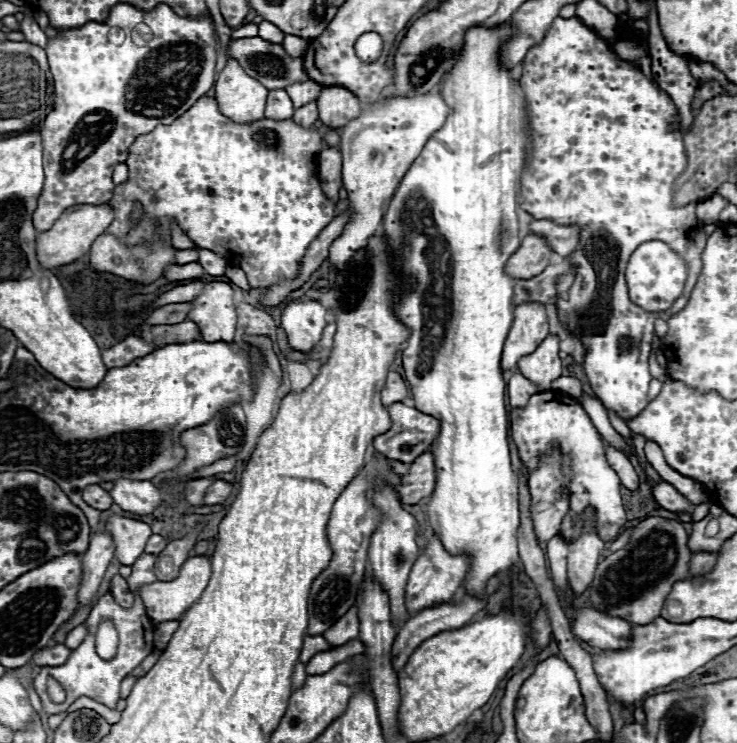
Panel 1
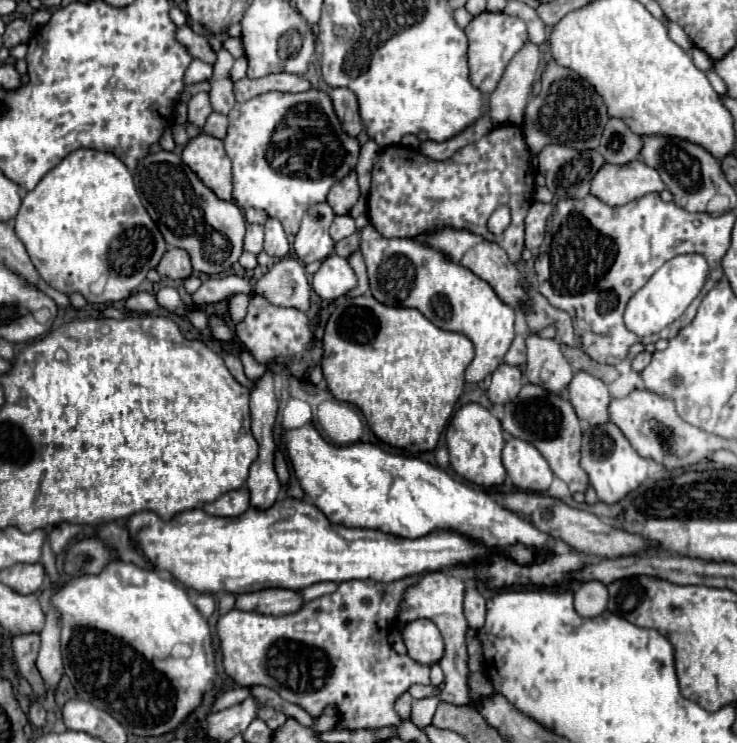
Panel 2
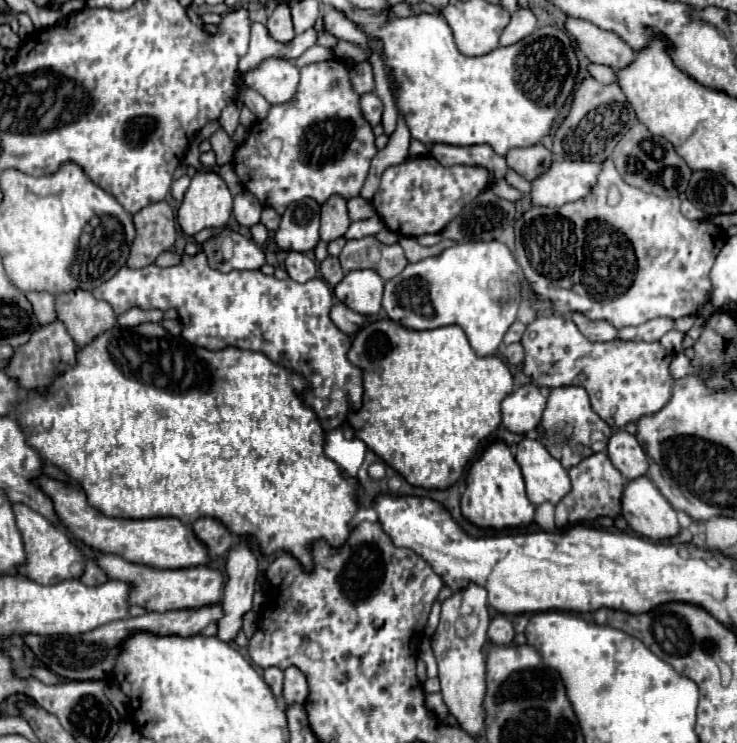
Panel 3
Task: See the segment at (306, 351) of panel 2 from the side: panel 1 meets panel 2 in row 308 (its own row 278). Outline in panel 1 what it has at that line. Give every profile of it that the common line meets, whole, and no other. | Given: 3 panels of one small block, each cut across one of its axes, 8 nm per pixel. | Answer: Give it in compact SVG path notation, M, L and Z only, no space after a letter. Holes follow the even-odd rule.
M202 96L190 110L186 110L178 120L174 120L174 124L160 124L158 128L154 128L152 132L148 132L146 136L138 136L138 140L134 140L134 144L130 146L130 154L128 154L128 180L124 184L118 184L116 190L114 190L114 196L110 200L110 206L114 208L116 212L116 218L114 222L108 226L106 234L116 234L122 242L126 244L140 244L140 242L148 242L152 240L152 222L148 220L150 218L158 218L162 228L168 228L168 220L176 220L178 226L188 234L188 238L202 250L212 250L214 254L218 256L224 256L226 260L240 260L242 256L242 270L248 274L248 282L252 288L268 288L268 286L274 286L278 282L284 282L284 280L294 280L298 278L300 274L300 262L310 246L312 240L318 238L318 234L322 232L322 228L326 228L326 224L330 224L330 220L334 218L334 202L322 192L320 188L320 180L316 178L316 154L320 152L322 148L322 138L316 130L310 130L310 128L304 128L304 126L298 126L292 118L286 118L286 120L270 120L270 118L262 118L262 120L256 120L256 122L250 122L250 124L238 124L238 122L232 122L230 118L226 118L220 108L218 108L218 102L216 98L212 96ZM134 202L140 202L144 206L144 220L132 228L130 224L130 212L134 208Z

